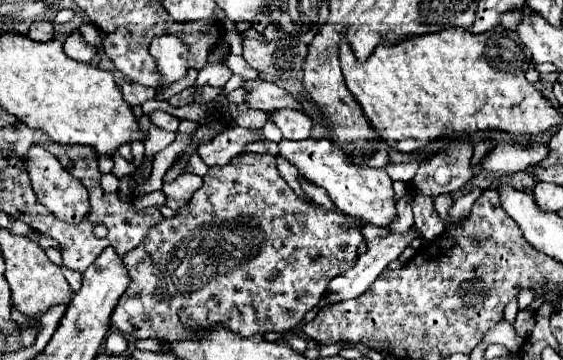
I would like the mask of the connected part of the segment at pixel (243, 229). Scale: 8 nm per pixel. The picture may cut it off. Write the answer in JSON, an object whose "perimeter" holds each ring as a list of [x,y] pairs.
{"perimeter":[[[239,155],[223,167],[211,167],[207,171],[207,175],[203,177],[203,185],[193,193],[189,203],[183,205],[181,209],[177,209],[175,217],[171,217],[171,219],[163,217],[159,223],[155,223],[147,231],[147,239],[143,239],[135,249],[131,249],[123,257],[123,265],[127,269],[127,275],[131,277],[131,283],[129,283],[127,291],[121,295],[121,299],[115,307],[115,315],[111,315],[111,325],[113,325],[113,329],[121,331],[127,337],[129,335],[133,335],[137,339],[157,337],[157,339],[165,339],[165,341],[187,341],[195,333],[209,329],[209,325],[215,325],[215,323],[227,325],[233,333],[237,333],[241,337],[251,337],[251,335],[269,333],[269,331],[275,331],[275,333],[291,331],[301,323],[301,319],[305,317],[307,311],[311,311],[313,307],[317,307],[321,303],[321,299],[325,297],[325,293],[329,289],[329,281],[355,265],[357,247],[359,247],[361,239],[363,239],[361,237],[361,219],[355,219],[355,217],[343,215],[343,213],[335,213],[335,211],[327,211],[315,203],[305,203],[303,199],[299,199],[293,193],[293,189],[279,175],[273,155]]]}

